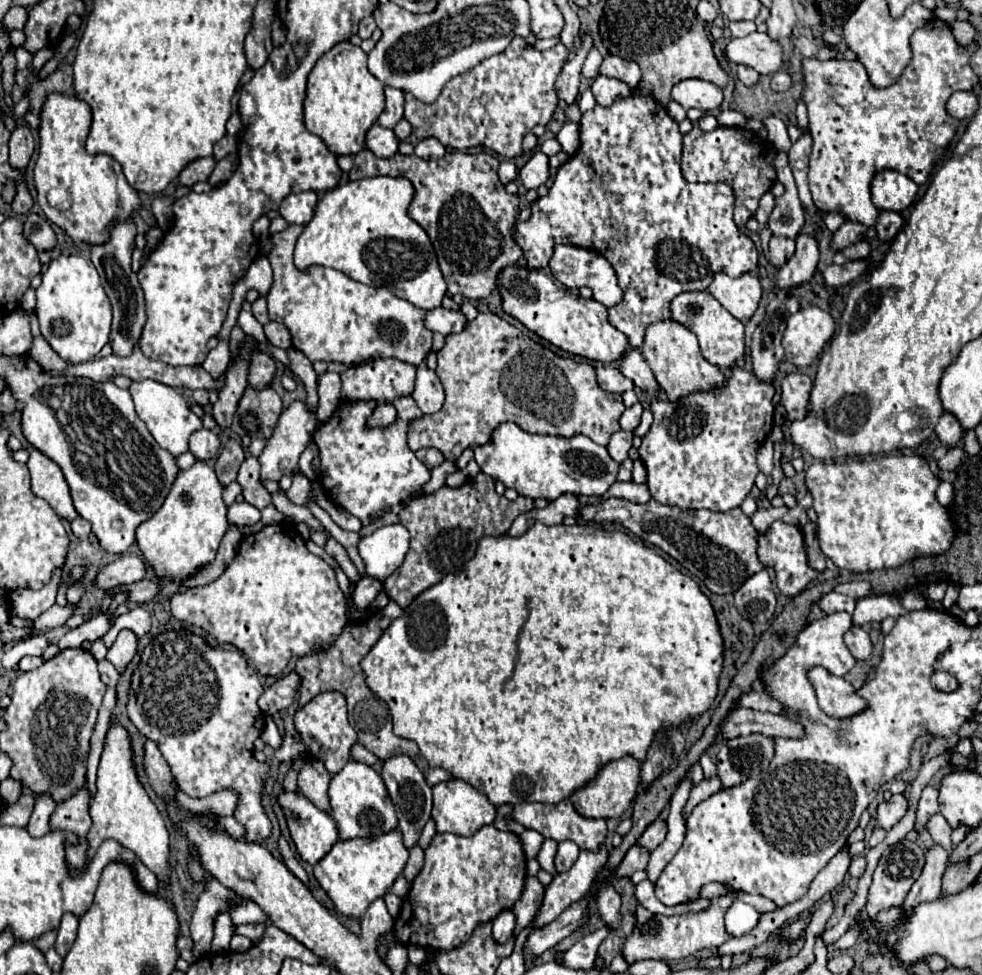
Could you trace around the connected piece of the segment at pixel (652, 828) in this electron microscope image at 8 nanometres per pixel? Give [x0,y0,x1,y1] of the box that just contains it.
[637,819,667,851]

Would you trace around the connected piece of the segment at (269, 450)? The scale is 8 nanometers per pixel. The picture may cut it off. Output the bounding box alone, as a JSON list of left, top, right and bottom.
[259,401,317,481]

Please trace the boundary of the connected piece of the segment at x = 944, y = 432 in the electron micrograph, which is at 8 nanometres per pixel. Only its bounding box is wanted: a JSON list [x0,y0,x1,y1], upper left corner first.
[935,413,963,449]

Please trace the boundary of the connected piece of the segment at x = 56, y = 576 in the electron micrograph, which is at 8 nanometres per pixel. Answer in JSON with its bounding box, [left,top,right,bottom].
[7,567,63,619]

